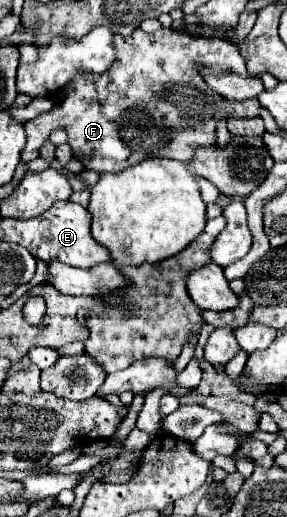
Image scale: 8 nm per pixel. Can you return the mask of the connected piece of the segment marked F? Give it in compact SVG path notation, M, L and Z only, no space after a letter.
M136 28L130 36L114 36L114 48L118 52L118 62L114 62L114 68L110 72L104 72L102 76L78 76L78 80L70 82L72 90L66 94L66 98L55 104L46 116L36 116L34 120L24 122L24 130L28 136L28 142L22 150L22 160L30 162L38 158L40 144L48 140L50 132L56 128L64 128L68 132L68 144L76 156L84 164L84 168L94 172L120 172L128 168L130 164L136 164L138 160L144 160L146 156L158 156L158 158L174 158L180 162L188 162L194 154L194 148L202 144L216 142L216 122L220 118L230 116L256 116L260 114L258 100L248 102L230 102L218 96L214 90L206 86L202 76L194 70L194 64L202 62L208 64L214 72L238 72L246 74L244 60L238 52L238 48L232 42L218 40L218 38L194 38L186 32L174 32L172 28L160 28L152 34Z

